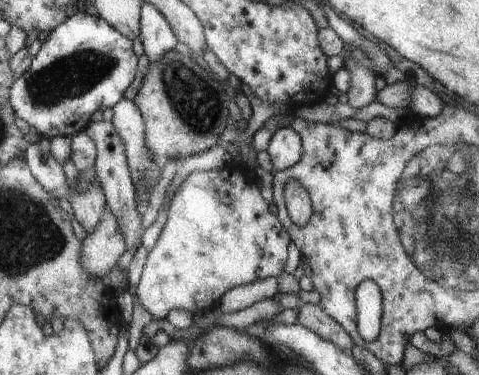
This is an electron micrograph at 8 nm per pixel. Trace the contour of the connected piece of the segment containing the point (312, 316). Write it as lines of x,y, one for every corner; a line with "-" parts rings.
304,303
298,308
298,321
320,337
335,343
343,350
349,351
354,345
353,339
338,322
329,316
321,305

